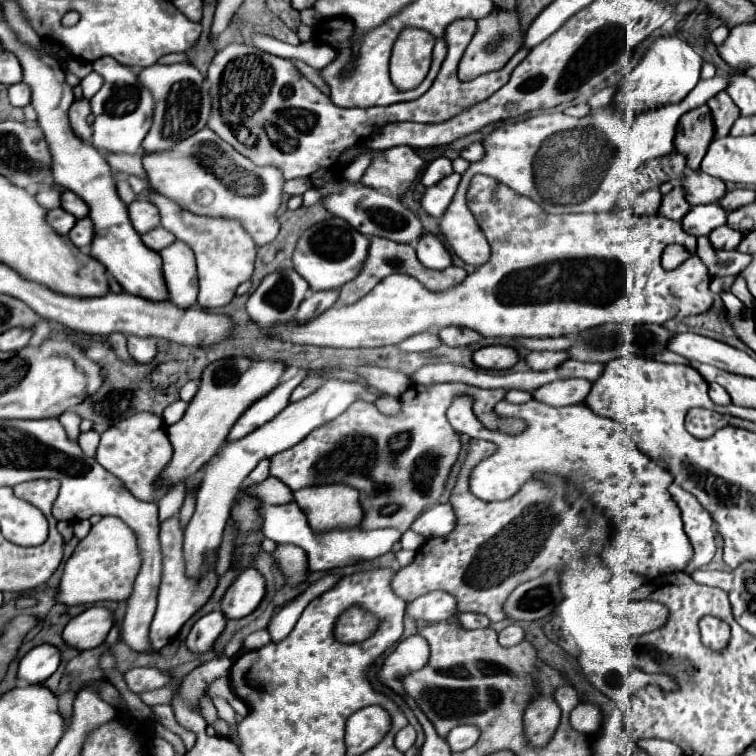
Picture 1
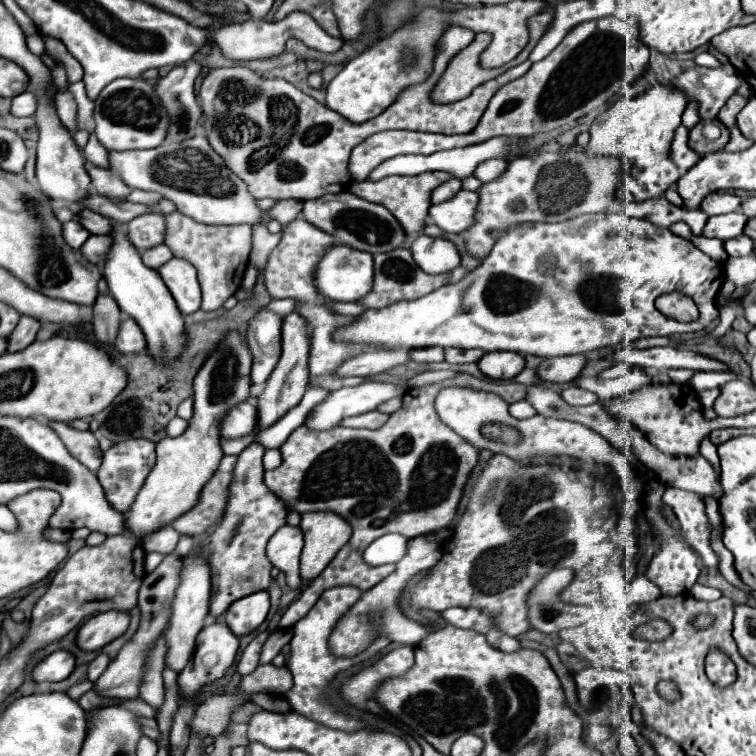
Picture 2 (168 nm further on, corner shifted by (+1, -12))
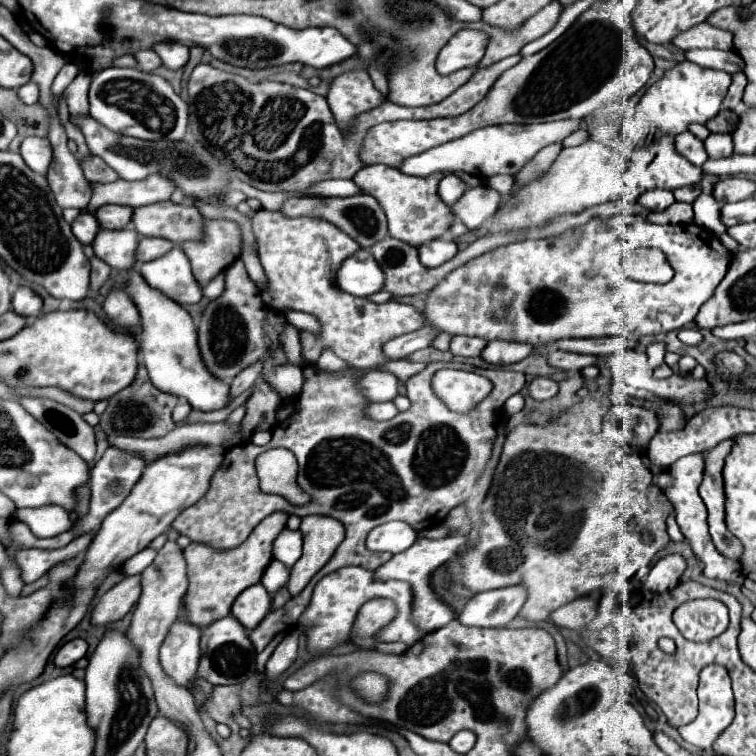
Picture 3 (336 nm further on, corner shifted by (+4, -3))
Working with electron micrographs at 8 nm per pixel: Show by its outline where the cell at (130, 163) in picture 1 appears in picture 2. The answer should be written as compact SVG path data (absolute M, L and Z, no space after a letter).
M90 130L90 138L88 138L88 144L84 148L84 156L92 164L108 168L108 150L98 142L98 138L94 136L94 130Z

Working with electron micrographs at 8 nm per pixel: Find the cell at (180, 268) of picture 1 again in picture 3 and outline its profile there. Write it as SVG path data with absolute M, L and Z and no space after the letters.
M179 247L155 261L143 263L139 271L151 287L163 291L167 297L181 305L199 303L199 299L203 297L201 287L191 273L189 259Z

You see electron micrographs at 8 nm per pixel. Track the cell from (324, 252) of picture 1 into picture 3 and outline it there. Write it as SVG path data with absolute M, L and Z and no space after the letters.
M367 249L349 255L349 259L337 269L335 279L343 291L355 297L367 297L383 287L383 271Z

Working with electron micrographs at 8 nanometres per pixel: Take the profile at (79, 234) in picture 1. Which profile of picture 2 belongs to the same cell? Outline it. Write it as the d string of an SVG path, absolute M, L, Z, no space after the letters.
M90 236L82 248L82 254L92 264L104 264L110 248L112 248L112 236Z

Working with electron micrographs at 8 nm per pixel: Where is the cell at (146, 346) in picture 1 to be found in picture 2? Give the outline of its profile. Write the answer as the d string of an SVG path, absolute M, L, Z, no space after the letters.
M124 318L120 322L118 334L116 334L116 342L114 342L116 350L122 354L134 354L134 352L142 352L146 348L146 340L144 334L140 330L140 326L132 320L132 318Z

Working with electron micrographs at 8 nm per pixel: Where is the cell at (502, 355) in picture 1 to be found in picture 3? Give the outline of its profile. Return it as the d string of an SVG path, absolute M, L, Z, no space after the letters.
M489 341L483 349L481 357L491 365L511 365L521 359L525 359L533 351L527 343L515 343L515 341Z

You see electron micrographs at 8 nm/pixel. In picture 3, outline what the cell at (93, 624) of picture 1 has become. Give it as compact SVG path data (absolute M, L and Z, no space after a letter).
M139 575L125 577L121 583L111 587L97 599L91 611L91 625L109 625L123 619L131 611L139 595L141 595Z

